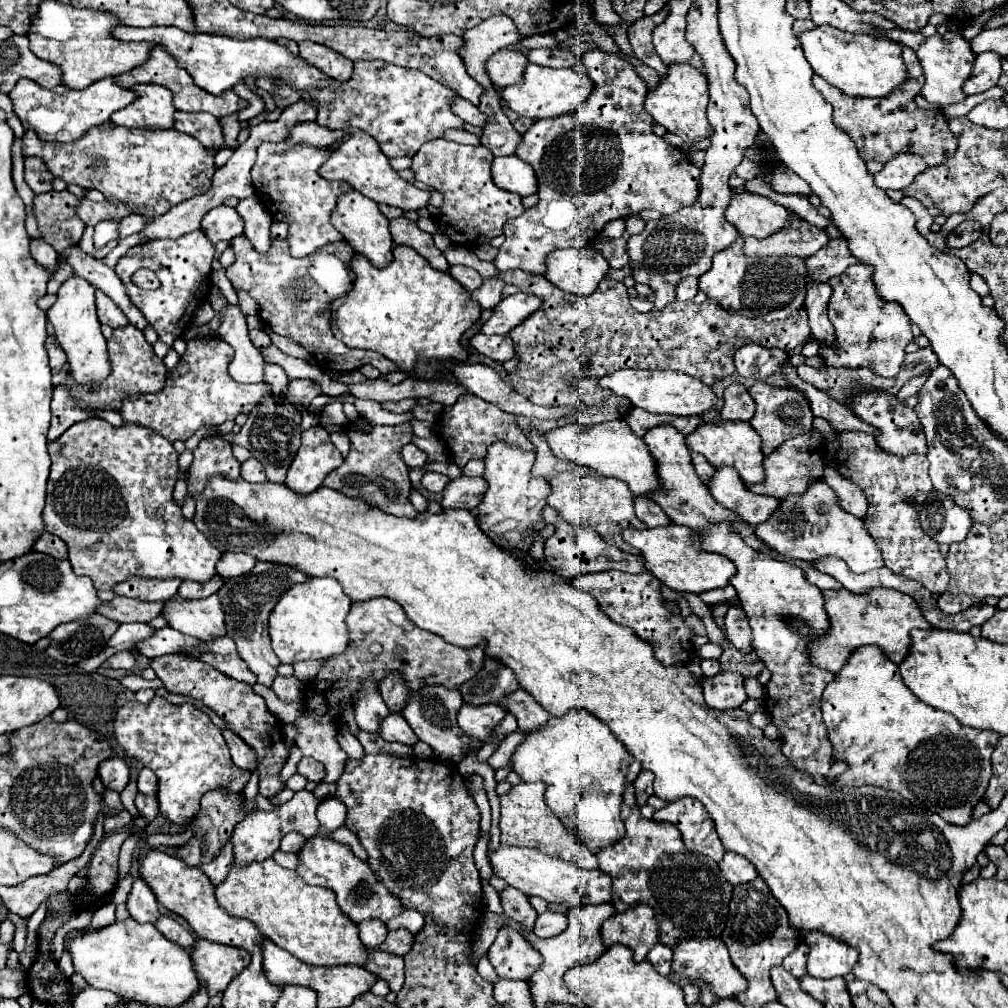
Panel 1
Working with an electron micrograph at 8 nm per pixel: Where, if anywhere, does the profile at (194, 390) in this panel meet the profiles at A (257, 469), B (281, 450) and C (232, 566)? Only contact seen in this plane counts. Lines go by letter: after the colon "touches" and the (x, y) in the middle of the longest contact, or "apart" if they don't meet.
A: apart
B: touches (258, 402)
C: apart

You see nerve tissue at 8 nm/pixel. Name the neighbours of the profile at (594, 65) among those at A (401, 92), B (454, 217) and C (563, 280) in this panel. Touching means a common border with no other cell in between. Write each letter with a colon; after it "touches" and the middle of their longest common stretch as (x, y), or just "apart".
A: apart
B: touches (511, 218)
C: touches (561, 248)

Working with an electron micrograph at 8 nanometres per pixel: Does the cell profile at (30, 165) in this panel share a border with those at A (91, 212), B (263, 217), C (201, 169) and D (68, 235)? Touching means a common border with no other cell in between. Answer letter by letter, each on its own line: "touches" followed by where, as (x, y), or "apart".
A: apart
B: apart
C: touches (44, 162)
D: touches (45, 192)

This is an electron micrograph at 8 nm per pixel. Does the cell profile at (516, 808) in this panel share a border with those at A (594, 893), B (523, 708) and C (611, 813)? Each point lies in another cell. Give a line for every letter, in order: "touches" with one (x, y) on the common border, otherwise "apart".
A: touches (550, 855)
B: apart
C: touches (557, 815)

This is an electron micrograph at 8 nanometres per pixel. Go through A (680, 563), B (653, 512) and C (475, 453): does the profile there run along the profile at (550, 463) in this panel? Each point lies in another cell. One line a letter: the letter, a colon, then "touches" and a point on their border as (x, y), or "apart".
A: touches (626, 541)
B: touches (633, 508)
C: touches (531, 442)

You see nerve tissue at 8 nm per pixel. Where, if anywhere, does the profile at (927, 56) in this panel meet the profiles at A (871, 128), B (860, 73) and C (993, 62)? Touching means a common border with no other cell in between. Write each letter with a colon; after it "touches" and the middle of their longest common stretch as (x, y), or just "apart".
A: touches (923, 83)
B: touches (893, 40)
C: touches (968, 77)

